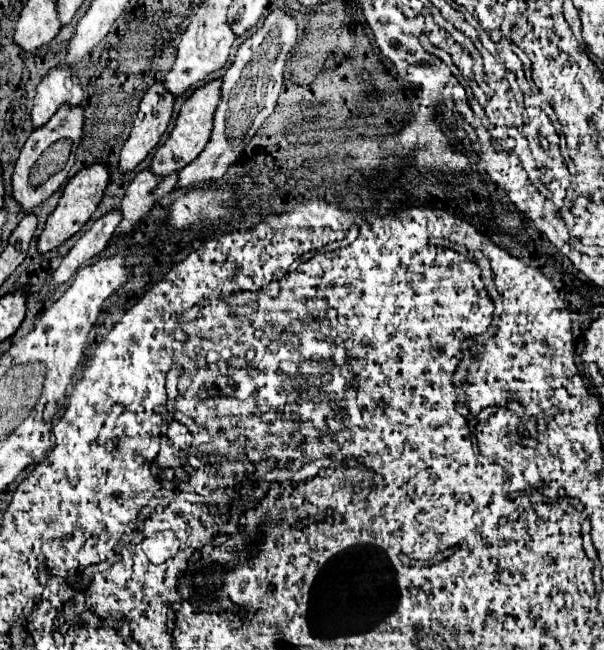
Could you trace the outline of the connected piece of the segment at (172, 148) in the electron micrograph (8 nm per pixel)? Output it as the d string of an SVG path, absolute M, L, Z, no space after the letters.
M213 80L201 88L197 88L183 104L177 120L175 120L175 126L173 126L173 132L169 134L169 138L157 148L151 164L149 164L149 170L155 174L155 176L167 176L167 174L173 174L173 172L179 172L183 170L187 164L191 164L205 148L209 136L211 136L211 128L213 128L213 108L217 108L217 100L219 100L219 94L221 94L221 80Z

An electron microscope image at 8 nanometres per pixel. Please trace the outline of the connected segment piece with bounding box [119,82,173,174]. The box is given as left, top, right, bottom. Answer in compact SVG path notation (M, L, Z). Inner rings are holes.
M161 82L153 84L145 92L131 134L121 148L119 154L121 174L133 172L147 158L147 154L157 146L157 142L161 140L163 132L169 126L171 112L173 112L173 96L169 96L169 92L161 88Z

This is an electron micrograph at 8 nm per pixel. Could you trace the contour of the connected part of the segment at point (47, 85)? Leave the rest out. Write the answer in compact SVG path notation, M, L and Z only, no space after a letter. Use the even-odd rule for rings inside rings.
M51 70L43 82L37 86L35 104L31 110L31 124L33 130L41 128L49 122L49 118L59 110L59 106L69 104L77 106L83 98L83 90L75 76L75 70Z

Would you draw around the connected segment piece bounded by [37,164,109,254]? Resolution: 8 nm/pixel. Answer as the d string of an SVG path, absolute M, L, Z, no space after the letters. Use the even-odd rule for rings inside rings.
M93 164L89 168L83 168L67 182L57 208L47 218L45 230L39 236L39 240L37 240L37 252L39 254L47 254L47 252L55 250L57 246L61 246L65 240L69 240L75 232L79 232L83 228L83 224L91 218L91 214L95 212L97 204L101 202L101 196L103 196L103 190L105 190L107 182L109 182L109 170L103 164Z

